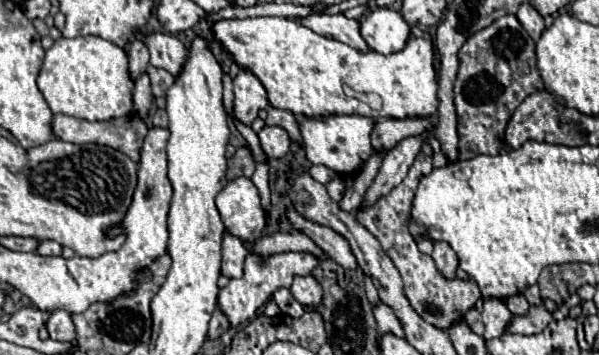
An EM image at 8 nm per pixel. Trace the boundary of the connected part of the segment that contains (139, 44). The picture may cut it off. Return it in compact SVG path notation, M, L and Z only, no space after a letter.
M136 38L130 44L130 48L128 48L128 60L130 60L130 74L132 74L132 78L138 78L146 70L148 60L150 60L148 48L146 48L146 44L142 40Z

